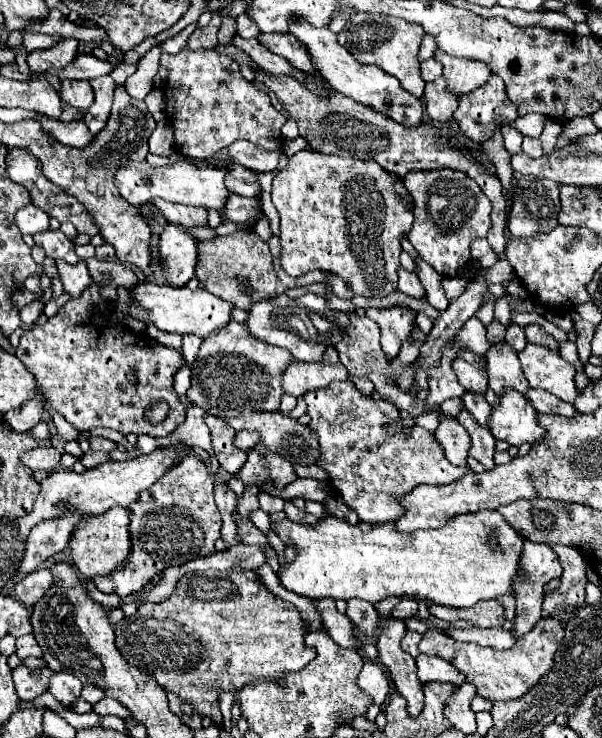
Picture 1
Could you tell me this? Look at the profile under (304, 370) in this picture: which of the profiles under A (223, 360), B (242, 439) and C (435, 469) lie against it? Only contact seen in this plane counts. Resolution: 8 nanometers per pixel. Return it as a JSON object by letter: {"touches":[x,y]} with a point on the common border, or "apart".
{"A":{"touches":[283,376]},"B":"apart","C":{"touches":[325,386]}}

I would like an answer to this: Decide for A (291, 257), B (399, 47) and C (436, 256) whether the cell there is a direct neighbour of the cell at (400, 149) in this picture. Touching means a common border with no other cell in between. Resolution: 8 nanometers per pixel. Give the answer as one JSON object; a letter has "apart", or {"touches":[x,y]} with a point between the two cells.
{"A":{"touches":[362,160]},"B":"apart","C":{"touches":[471,179]}}

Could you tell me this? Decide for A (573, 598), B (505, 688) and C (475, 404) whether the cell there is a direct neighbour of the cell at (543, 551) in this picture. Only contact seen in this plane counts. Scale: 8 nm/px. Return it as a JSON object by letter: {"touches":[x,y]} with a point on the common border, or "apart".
{"A":{"touches":[557,559]},"B":{"touches":[530,629]},"C":"apart"}

